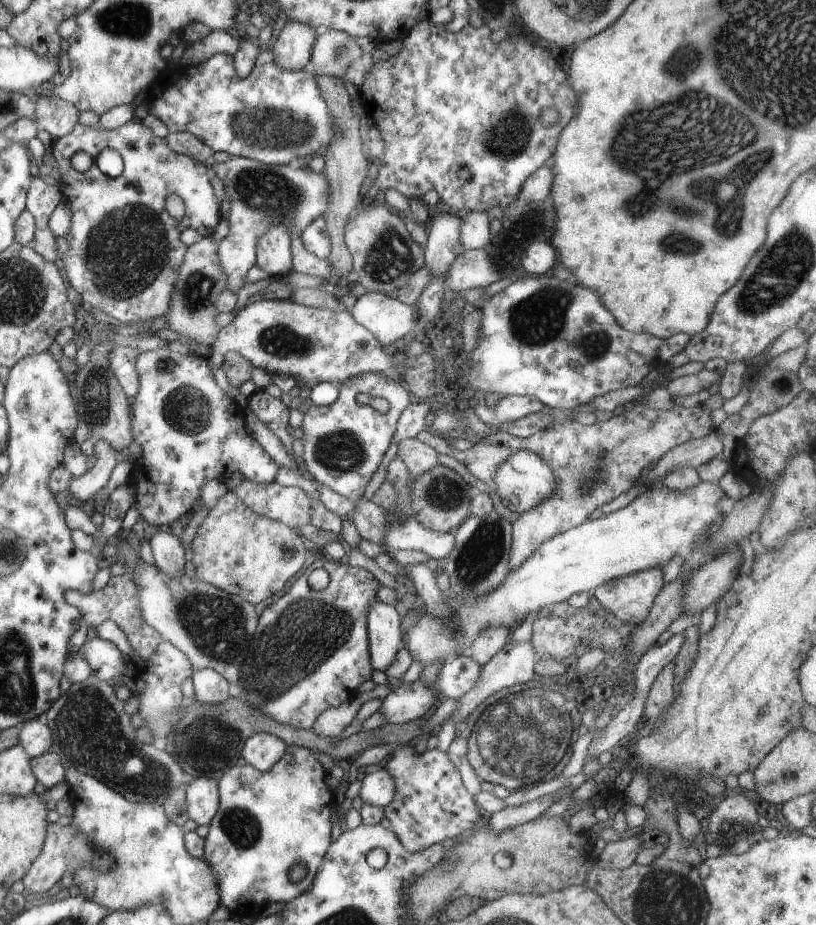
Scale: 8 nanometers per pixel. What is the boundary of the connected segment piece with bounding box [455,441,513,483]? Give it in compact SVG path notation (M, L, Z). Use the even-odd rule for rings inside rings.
M479 441L472 445L465 452L455 452L455 460L459 460L467 472L484 483L489 482L493 477L497 464L501 464L513 454L513 450L507 446L491 446Z

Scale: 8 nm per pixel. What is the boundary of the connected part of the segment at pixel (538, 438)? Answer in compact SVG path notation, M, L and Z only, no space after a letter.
M639 403L634 404L633 408L627 412L623 411L619 415L612 415L605 421L596 421L591 426L582 426L574 420L551 422L549 426L545 426L545 428L541 428L541 430L537 430L534 434L523 439L521 448L531 450L549 466L551 474L555 476L555 490L549 498L541 500L531 510L521 512L517 520L513 522L511 552L509 552L509 560L507 560L508 571L519 568L521 562L525 558L529 558L529 554L541 542L582 524L593 510L628 491L635 480L639 478L641 470L643 468L653 469L655 462L665 452L686 441L703 438L705 434L709 434L712 430L714 430L714 426L710 411L703 405L693 406L692 408L682 408L674 405L669 410L651 410L651 408Z

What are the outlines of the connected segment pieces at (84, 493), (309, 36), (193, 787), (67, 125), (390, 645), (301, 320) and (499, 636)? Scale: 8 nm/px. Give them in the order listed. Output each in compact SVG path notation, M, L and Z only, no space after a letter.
M105 440L94 442L93 456L87 471L74 477L66 490L78 504L89 505L93 494L108 482L113 468L122 460Z
M288 19L271 48L273 64L283 70L303 69L309 61L315 40L313 26Z
M195 777L187 781L185 788L185 815L197 826L209 825L217 813L217 781L213 778Z
M45 92L37 100L36 126L56 140L69 134L78 120L78 111L67 102L46 98Z
M376 599L369 610L367 610L366 628L368 637L369 659L371 660L371 669L385 671L387 666L393 662L394 656L398 652L397 644L401 642L401 622L400 615L393 606L389 606L379 599Z
M255 300L247 304L227 326L218 330L215 342L210 346L210 354L225 355L228 351L237 352L252 367L261 368L269 375L287 374L299 378L302 388L307 389L319 382L337 382L355 377L356 375L377 372L393 382L401 382L399 374L392 366L390 350L381 347L370 331L362 328L345 308L328 310L320 307L305 307L291 300Z
M495 626L495 628L485 628L481 630L473 644L467 649L469 651L469 658L482 666L491 660L491 656L501 649L501 646L507 642L511 634L510 628L507 626Z

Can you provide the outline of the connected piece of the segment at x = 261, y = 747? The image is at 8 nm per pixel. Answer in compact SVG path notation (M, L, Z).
M254 733L245 740L241 755L246 765L266 772L288 750L288 745L271 734Z

